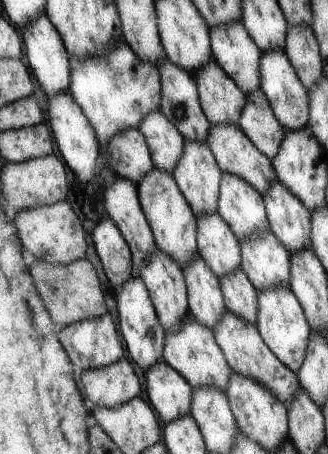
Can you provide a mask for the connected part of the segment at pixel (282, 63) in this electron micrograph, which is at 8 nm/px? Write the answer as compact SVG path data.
M283 50L262 52L259 65L259 88L262 89L275 118L285 131L300 129L308 124L309 119L309 93L298 79L289 58Z

